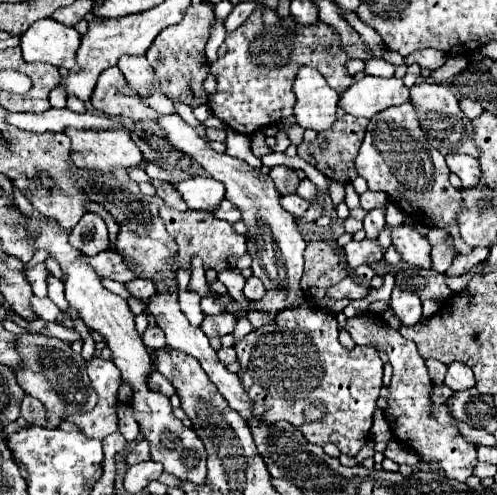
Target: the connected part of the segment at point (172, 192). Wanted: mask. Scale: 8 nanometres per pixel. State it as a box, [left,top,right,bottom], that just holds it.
[151,180,185,210]

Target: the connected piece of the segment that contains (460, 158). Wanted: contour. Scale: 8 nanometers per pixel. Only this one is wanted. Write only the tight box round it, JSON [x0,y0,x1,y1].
[445,152,481,188]

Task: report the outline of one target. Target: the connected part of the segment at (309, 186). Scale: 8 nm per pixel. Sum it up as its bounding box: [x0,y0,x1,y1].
[297,180,317,202]

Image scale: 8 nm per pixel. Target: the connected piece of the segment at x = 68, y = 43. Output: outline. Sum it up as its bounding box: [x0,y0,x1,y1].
[21,18,81,70]

